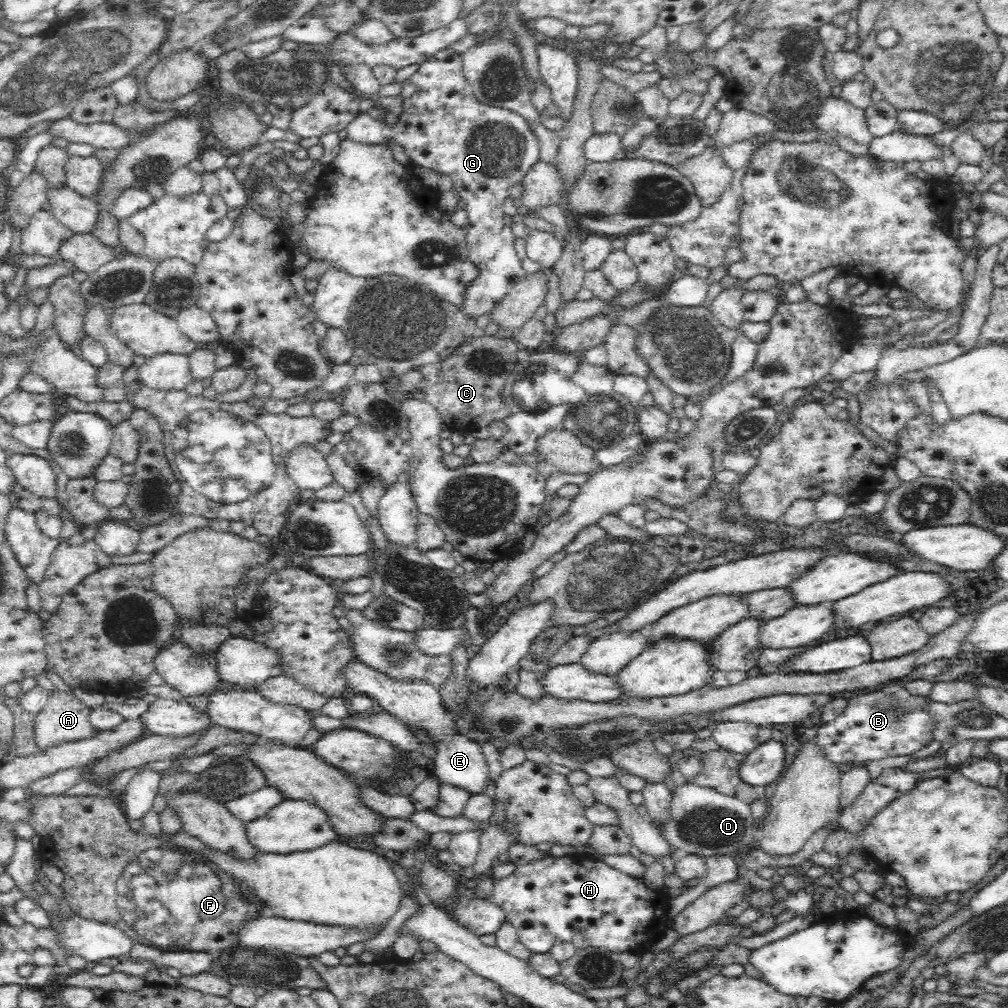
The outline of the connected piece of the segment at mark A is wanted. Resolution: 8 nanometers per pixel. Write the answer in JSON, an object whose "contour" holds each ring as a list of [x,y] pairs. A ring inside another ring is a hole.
{"contour":[[[56,689],[48,691],[48,702],[34,718],[35,742],[40,751],[65,743],[91,738],[96,734],[89,720],[90,710],[78,696]]]}

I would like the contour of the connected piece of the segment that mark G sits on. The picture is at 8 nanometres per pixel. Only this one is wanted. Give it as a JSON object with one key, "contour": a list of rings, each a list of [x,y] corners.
{"contour":[[[452,48],[436,52],[429,60],[420,64],[419,69],[401,83],[403,111],[395,125],[382,124],[368,114],[359,113],[345,128],[347,138],[357,143],[384,145],[397,142],[411,158],[411,166],[424,166],[428,170],[448,174],[452,179],[452,189],[458,192],[465,202],[468,224],[463,226],[466,231],[467,257],[479,269],[479,276],[471,282],[471,286],[463,294],[460,310],[475,321],[484,314],[490,314],[501,304],[506,295],[513,290],[526,276],[522,268],[522,260],[518,258],[512,234],[512,216],[503,211],[504,200],[509,197],[509,190],[539,160],[539,142],[528,121],[520,114],[498,108],[494,105],[482,104],[474,96],[473,88],[463,75],[462,56]]]}

